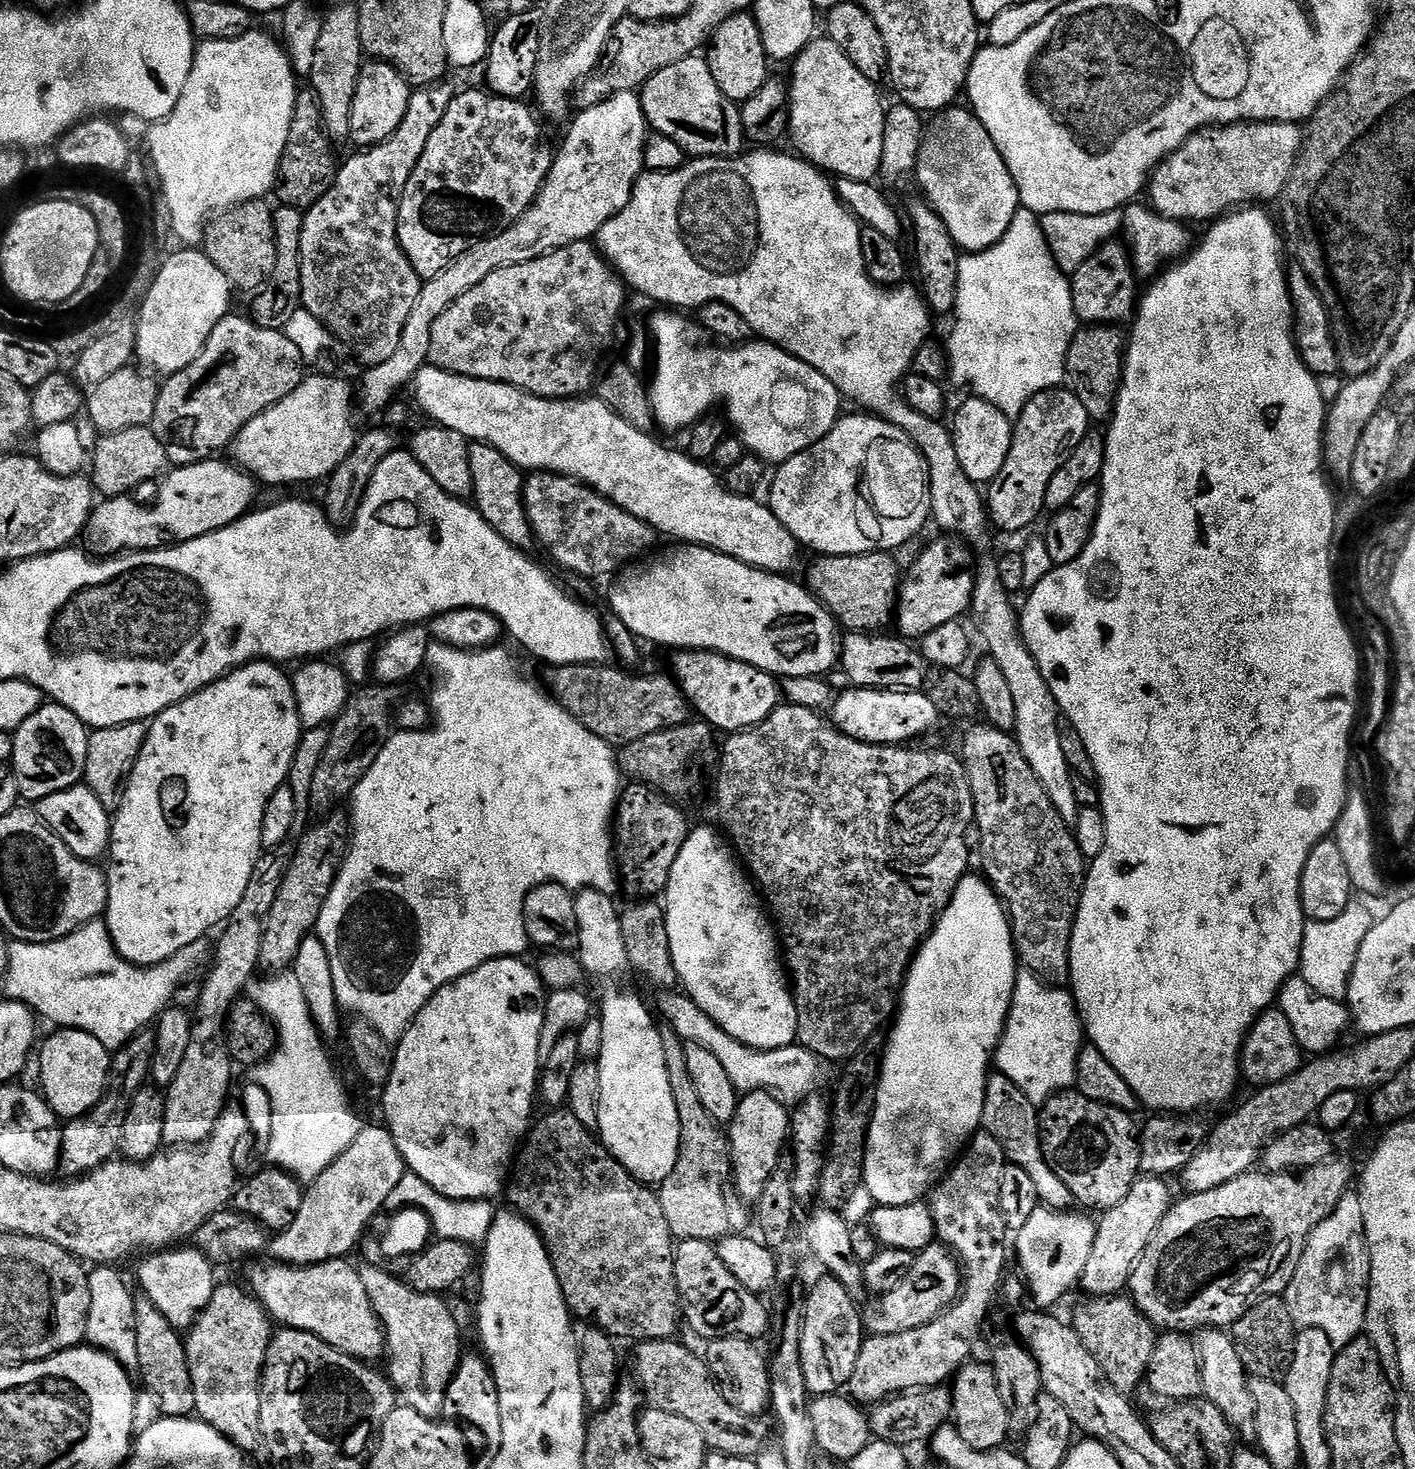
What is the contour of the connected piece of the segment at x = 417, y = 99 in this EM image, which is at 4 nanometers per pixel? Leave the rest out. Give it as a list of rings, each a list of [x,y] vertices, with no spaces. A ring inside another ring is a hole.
[[[448,82],[429,84],[427,88],[416,88],[410,98],[410,106],[406,110],[406,118],[402,118],[402,126],[398,126],[398,130],[394,130],[394,134],[390,134],[390,138],[386,138],[386,142],[367,150],[357,151],[355,153],[357,156],[350,157],[345,164],[343,161],[339,165],[335,184],[330,186],[330,190],[326,190],[326,194],[322,194],[322,198],[318,198],[318,202],[314,202],[312,208],[304,212],[304,225],[300,235],[300,273],[302,274],[300,303],[306,311],[314,314],[314,318],[318,318],[318,322],[325,324],[333,337],[339,343],[341,340],[364,363],[364,366],[381,364],[386,362],[386,358],[393,356],[394,350],[398,350],[398,342],[402,342],[402,334],[406,330],[406,322],[410,322],[410,310],[414,310],[414,302],[418,302],[422,281],[420,275],[414,270],[414,266],[410,266],[410,262],[406,258],[398,238],[400,199],[406,190],[406,182],[410,182],[410,174],[414,174],[414,166],[418,166],[418,158],[422,158],[422,150],[426,150],[426,142],[430,142],[430,134],[434,134],[434,126],[438,126],[438,122],[442,122],[442,114],[446,114],[446,106],[450,106],[453,95],[454,88],[451,88]]]

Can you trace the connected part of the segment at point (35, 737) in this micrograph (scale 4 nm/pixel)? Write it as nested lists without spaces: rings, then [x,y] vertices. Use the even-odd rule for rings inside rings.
[[[45,702],[39,710],[30,714],[30,718],[15,729],[12,738],[14,754],[10,767],[16,775],[21,797],[25,801],[35,802],[81,783],[86,770],[88,734],[85,724],[61,704]]]

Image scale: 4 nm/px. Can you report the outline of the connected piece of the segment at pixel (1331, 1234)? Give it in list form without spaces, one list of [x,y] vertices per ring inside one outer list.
[[[1349,1190],[1343,1198],[1338,1202],[1338,1206],[1334,1206],[1334,1210],[1330,1214],[1330,1218],[1326,1218],[1322,1222],[1318,1222],[1318,1226],[1308,1236],[1306,1242],[1306,1250],[1302,1254],[1302,1258],[1298,1262],[1298,1270],[1294,1270],[1294,1278],[1290,1278],[1290,1286],[1285,1290],[1282,1297],[1285,1306],[1290,1310],[1290,1318],[1294,1318],[1297,1329],[1304,1328],[1317,1328],[1318,1330],[1324,1330],[1330,1342],[1333,1346],[1339,1350],[1345,1348],[1349,1342],[1357,1339],[1361,1335],[1360,1332],[1364,1328],[1364,1320],[1369,1319],[1368,1315],[1368,1283],[1370,1282],[1370,1250],[1368,1249],[1368,1243],[1366,1242],[1366,1226],[1364,1225],[1364,1219],[1362,1218],[1362,1202],[1359,1195],[1355,1191]]]

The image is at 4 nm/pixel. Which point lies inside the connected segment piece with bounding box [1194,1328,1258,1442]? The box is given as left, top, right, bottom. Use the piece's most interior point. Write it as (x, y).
(1226, 1383)

